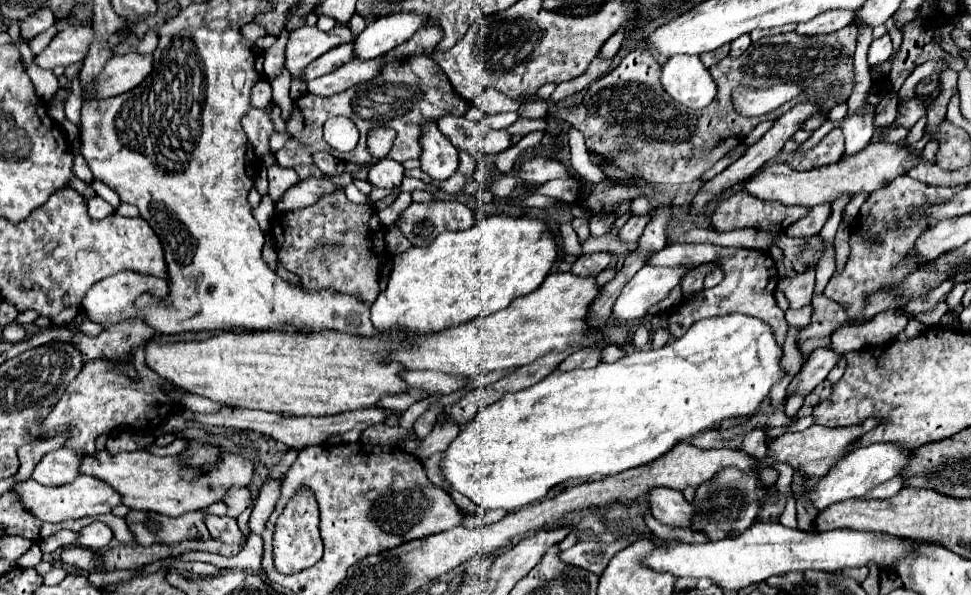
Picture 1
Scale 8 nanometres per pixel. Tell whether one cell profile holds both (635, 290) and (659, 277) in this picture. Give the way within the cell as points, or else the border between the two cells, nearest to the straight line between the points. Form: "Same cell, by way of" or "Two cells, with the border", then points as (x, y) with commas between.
Same cell, by way of (649, 284)

